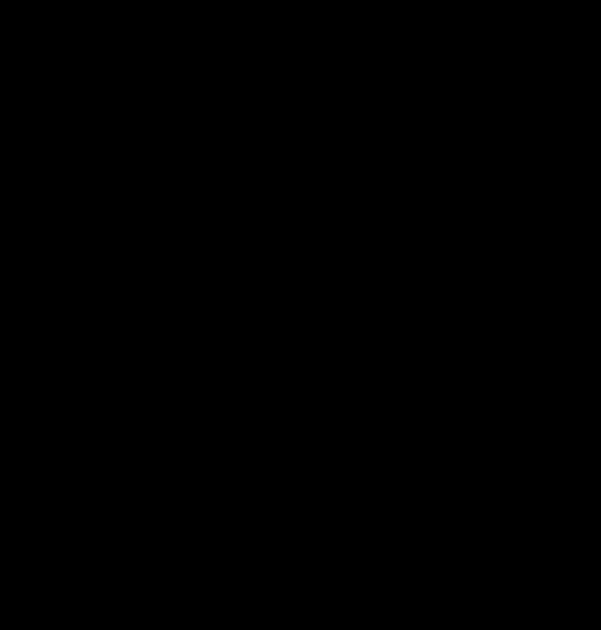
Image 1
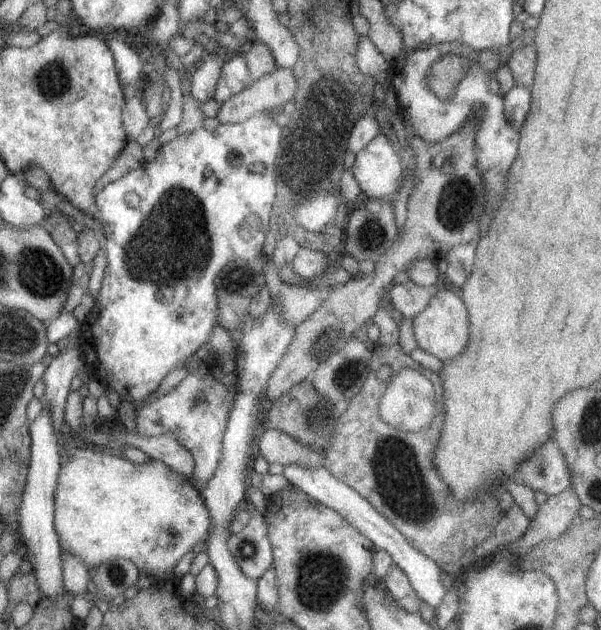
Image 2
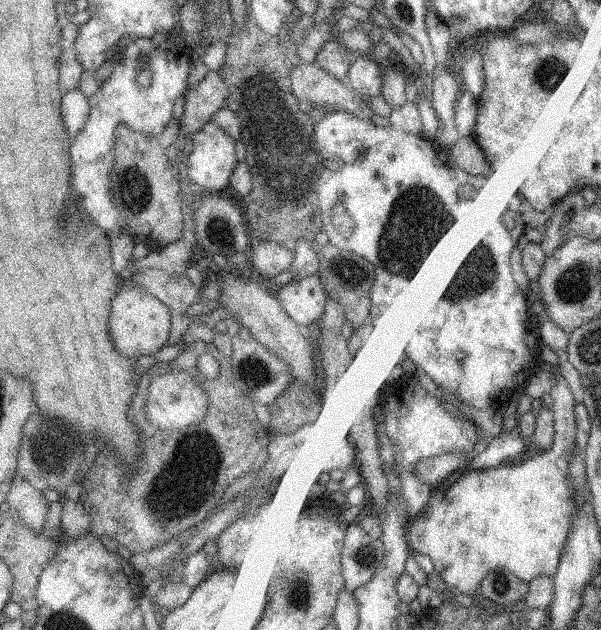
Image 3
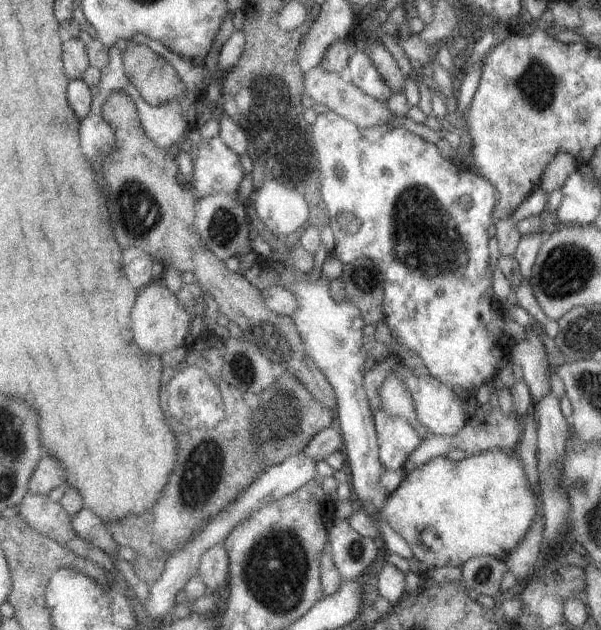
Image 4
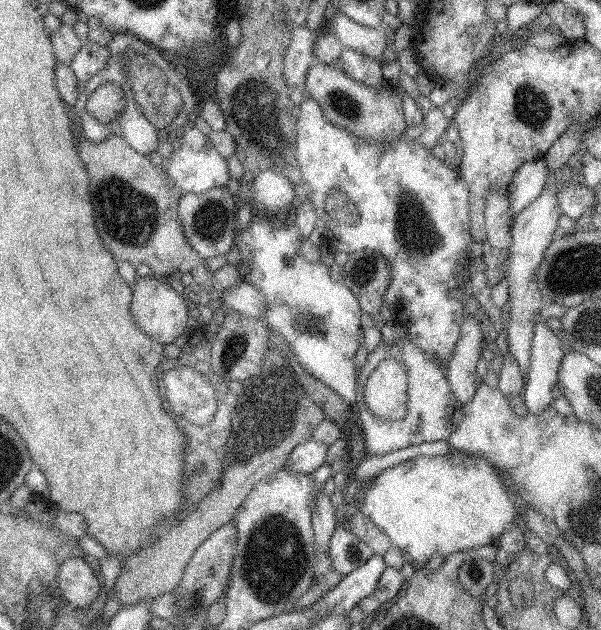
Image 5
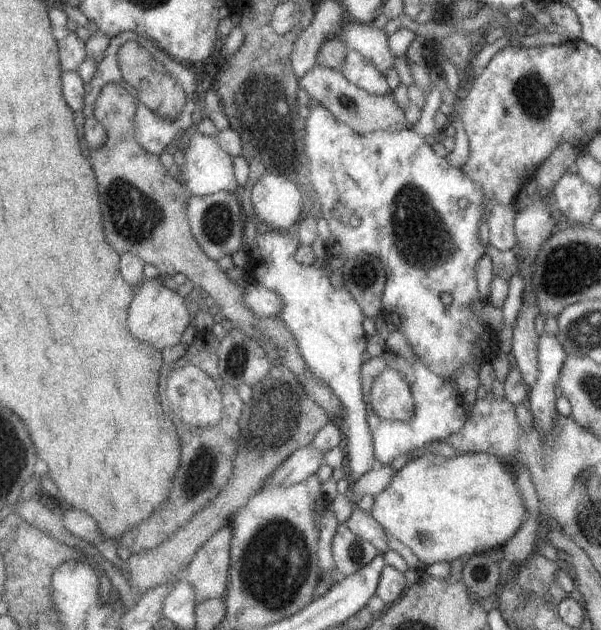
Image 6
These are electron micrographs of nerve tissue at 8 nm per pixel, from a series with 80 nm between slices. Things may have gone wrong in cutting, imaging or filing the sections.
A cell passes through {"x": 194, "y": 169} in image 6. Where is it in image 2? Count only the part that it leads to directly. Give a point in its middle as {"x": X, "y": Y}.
{"x": 375, "y": 169}

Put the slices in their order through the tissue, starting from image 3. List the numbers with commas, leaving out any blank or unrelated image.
3, 2, 4, 6, 5

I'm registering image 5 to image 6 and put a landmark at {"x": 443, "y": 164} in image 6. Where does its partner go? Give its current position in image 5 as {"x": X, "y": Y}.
{"x": 443, "y": 164}

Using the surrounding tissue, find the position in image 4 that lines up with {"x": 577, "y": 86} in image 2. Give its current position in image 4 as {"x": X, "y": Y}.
{"x": 23, "y": 86}

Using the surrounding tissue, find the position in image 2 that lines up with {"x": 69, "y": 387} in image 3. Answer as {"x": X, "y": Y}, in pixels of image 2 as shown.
{"x": 513, "y": 398}

